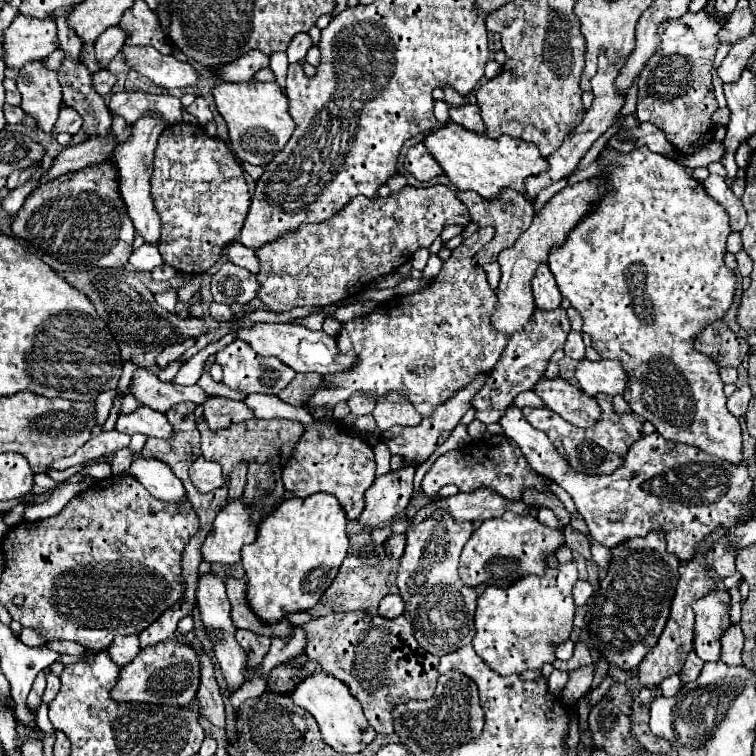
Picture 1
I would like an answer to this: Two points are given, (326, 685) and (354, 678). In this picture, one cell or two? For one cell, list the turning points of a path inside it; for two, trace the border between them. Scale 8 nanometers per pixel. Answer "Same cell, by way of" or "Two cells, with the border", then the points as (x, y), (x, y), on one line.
Two cells, with the border (319, 669), (326, 671), (327, 674), (334, 675), (335, 678), (346, 683), (350, 687), (350, 691), (360, 702), (366, 716)

